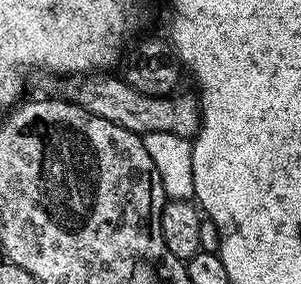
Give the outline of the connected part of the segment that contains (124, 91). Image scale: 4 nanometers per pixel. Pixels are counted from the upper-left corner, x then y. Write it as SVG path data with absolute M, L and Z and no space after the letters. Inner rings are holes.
M44 75L40 85L45 89L45 94L61 101L68 101L72 105L81 105L88 113L98 115L102 119L110 119L110 123L118 123L118 127L126 127L132 133L141 135L150 131L170 131L170 135L182 135L186 138L193 138L196 132L200 130L200 102L191 92L177 92L175 95L167 97L151 97L142 95L142 91L134 91L128 82L119 76L108 77L112 75Z

